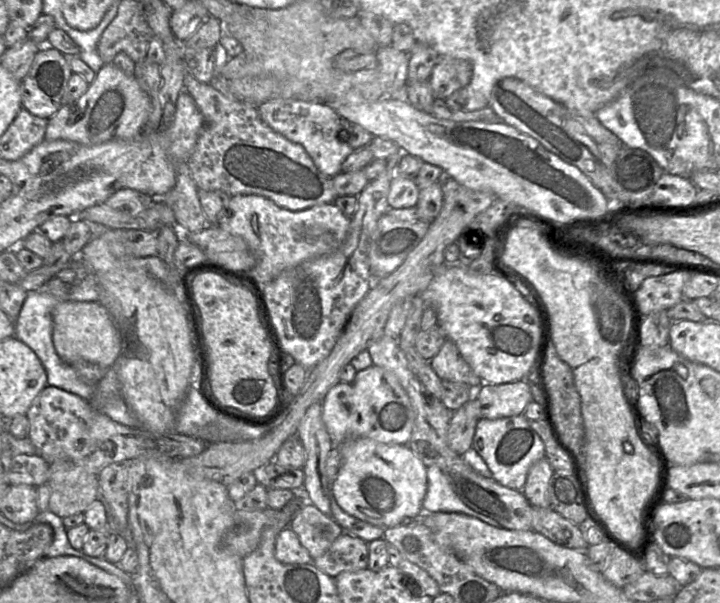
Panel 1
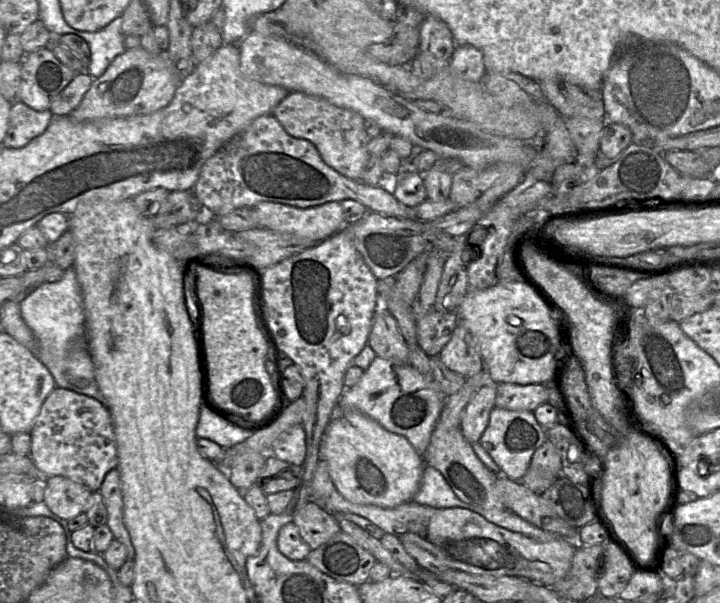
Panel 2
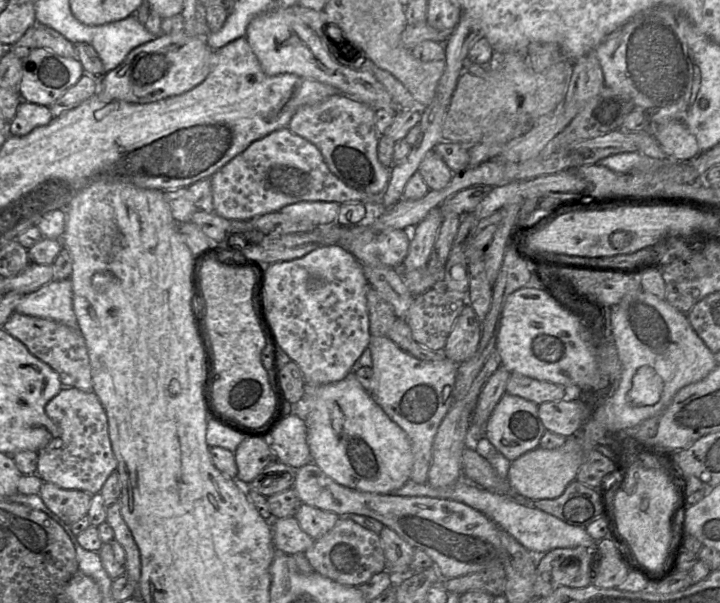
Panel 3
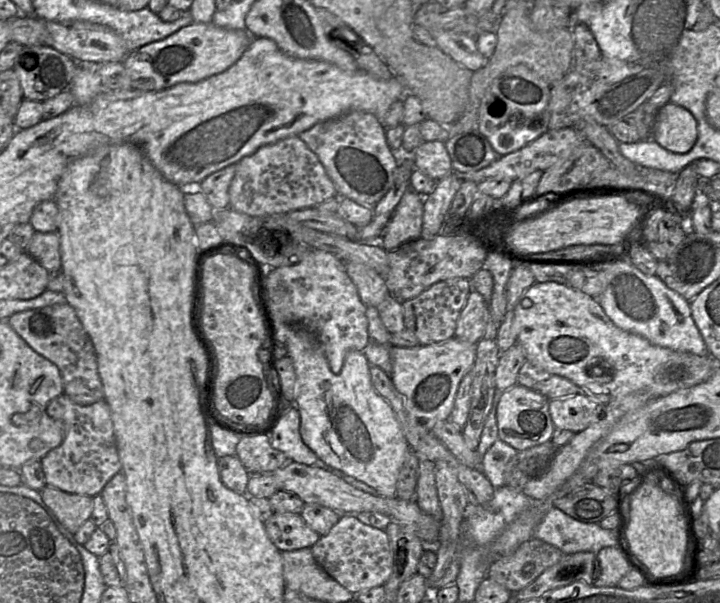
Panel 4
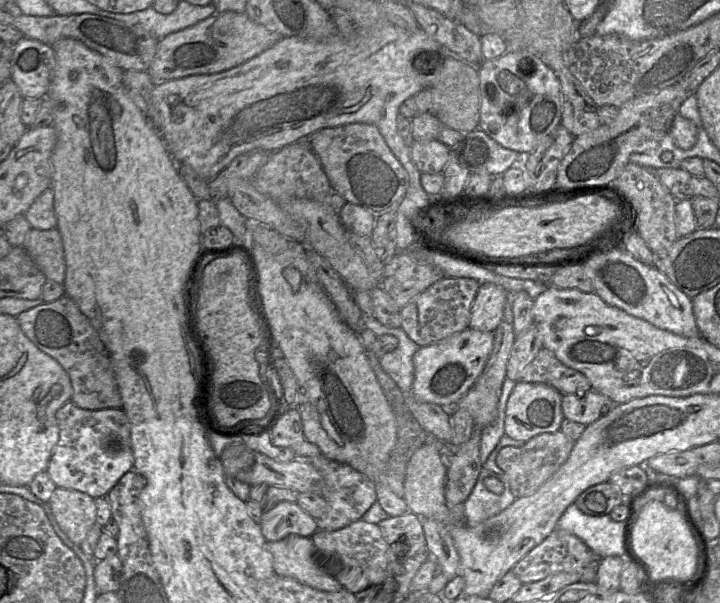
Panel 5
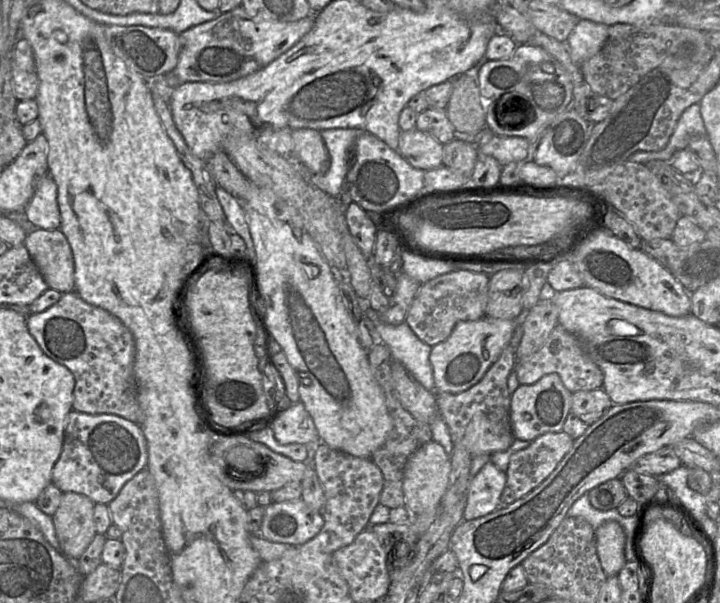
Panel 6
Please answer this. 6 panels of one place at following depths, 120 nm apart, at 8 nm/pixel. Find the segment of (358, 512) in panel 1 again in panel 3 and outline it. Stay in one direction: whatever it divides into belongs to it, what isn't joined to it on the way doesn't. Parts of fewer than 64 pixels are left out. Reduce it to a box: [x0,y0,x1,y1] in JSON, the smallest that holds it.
[303,370,413,494]

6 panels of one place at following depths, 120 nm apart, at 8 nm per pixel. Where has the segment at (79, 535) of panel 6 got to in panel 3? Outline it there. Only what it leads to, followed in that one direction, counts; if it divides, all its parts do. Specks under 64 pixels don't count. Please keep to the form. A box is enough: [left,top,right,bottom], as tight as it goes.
[38,482,92,525]

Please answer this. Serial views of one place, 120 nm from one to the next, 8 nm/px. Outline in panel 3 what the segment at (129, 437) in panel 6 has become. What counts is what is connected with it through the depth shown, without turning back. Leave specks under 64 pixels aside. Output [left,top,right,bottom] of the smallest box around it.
[36,387,117,495]

